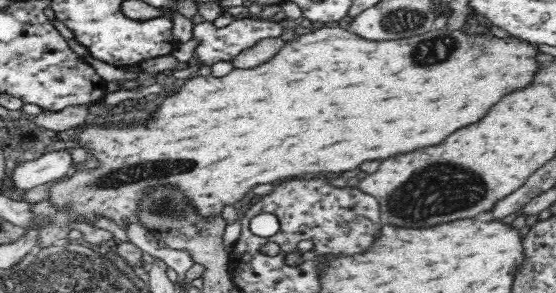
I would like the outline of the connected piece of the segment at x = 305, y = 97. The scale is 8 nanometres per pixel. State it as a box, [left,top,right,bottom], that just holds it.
[48,27,540,229]

